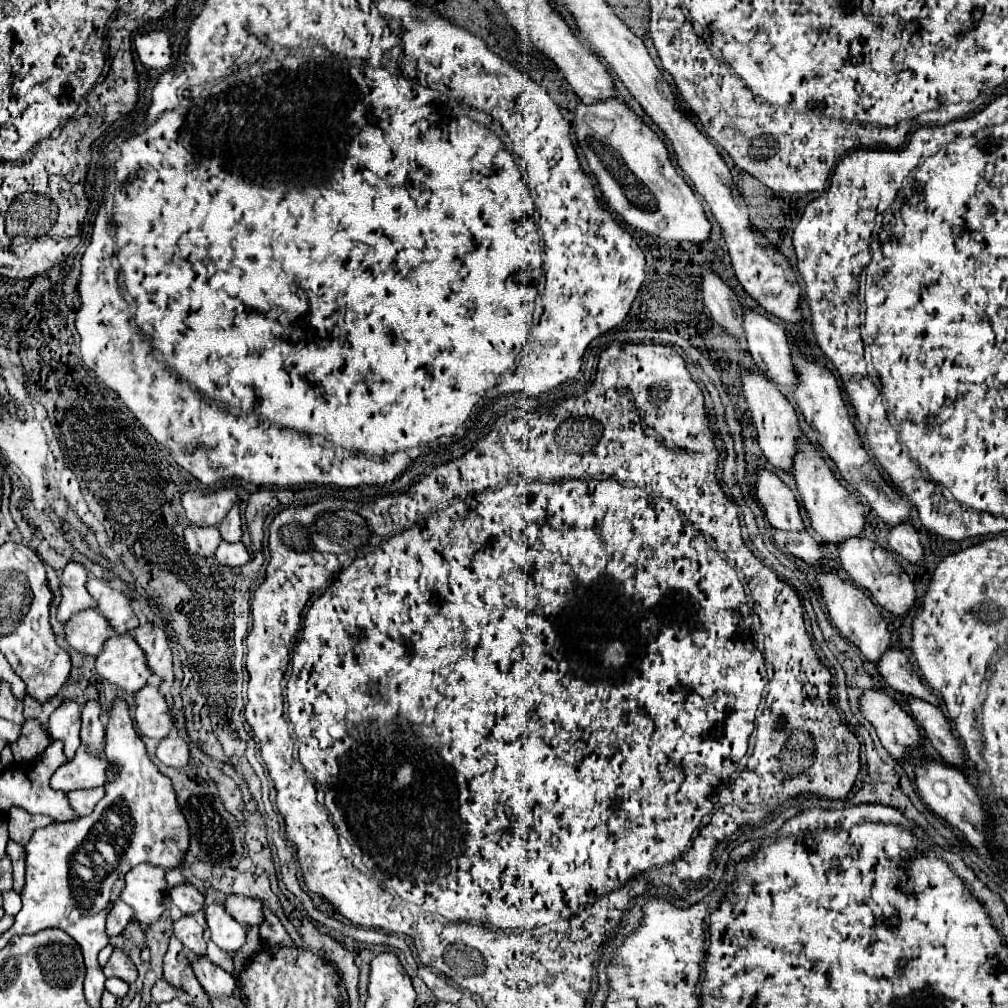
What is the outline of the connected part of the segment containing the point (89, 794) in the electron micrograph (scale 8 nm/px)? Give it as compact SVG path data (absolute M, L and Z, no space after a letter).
M93 787L93 789L77 789L69 791L67 799L69 805L77 811L77 815L87 815L93 811L95 803L103 797L103 787Z

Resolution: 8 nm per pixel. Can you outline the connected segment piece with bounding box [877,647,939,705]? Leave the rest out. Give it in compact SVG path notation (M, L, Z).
M889 647L877 661L877 671L885 683L901 695L915 695L929 703L939 705L939 699L921 683L919 675L913 671L909 659L895 647Z

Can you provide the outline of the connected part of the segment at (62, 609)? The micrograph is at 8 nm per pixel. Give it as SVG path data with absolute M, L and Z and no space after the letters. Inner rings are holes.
M67 563L61 575L61 585L59 585L61 601L57 607L57 619L61 623L65 623L77 611L83 611L89 607L95 609L95 601L85 589L85 581L87 581L85 567L79 563Z

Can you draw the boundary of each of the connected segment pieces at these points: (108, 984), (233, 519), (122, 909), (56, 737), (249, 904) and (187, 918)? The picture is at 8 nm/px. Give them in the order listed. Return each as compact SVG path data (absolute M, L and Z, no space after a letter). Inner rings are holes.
M109 977L107 981L105 981L105 989L107 991L111 991L113 995L117 995L117 997L125 997L127 995L127 983L125 981L121 981L119 977Z
M237 505L227 513L223 523L219 525L219 531L221 531L221 537L229 543L241 541L241 519L239 519L239 507Z
M117 899L113 903L113 909L109 911L109 917L107 917L107 925L105 925L105 931L109 937L113 935L119 935L119 931L123 931L123 927L127 925L127 921L133 919L133 911L127 903L123 903L121 899Z
M65 701L51 717L49 717L49 737L51 741L61 741L65 745L67 761L73 759L79 749L79 729L81 729L81 707L75 701Z
M225 895L223 905L225 911L241 925L259 925L263 921L263 903L259 899L251 899L245 895Z
M183 915L173 923L175 937L193 953L193 955L205 955L205 937L203 927L197 923L195 915Z

